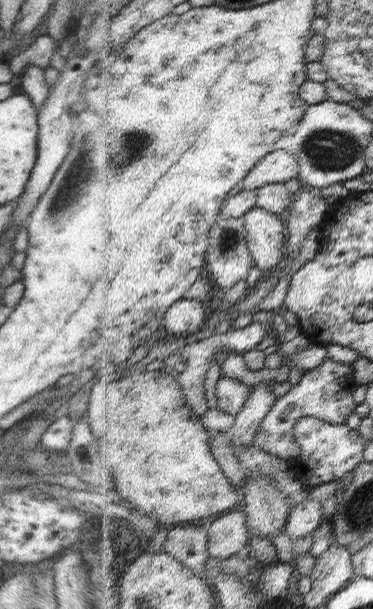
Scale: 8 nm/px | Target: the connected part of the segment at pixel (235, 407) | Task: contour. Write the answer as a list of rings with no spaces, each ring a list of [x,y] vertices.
[[[223,375],[217,384],[218,407],[238,416],[248,405],[253,395],[253,387],[246,382]]]

